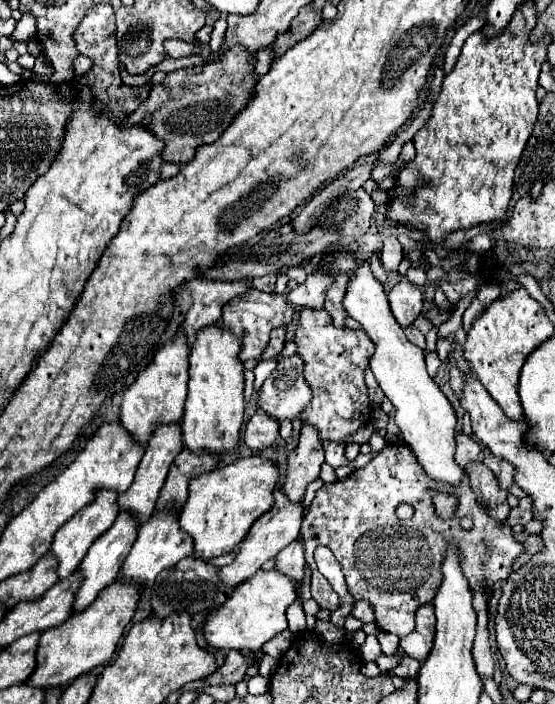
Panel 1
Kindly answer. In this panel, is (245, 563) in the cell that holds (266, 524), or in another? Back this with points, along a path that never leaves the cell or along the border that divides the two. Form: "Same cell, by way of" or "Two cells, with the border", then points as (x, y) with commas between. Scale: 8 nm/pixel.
Same cell, by way of (255, 544)

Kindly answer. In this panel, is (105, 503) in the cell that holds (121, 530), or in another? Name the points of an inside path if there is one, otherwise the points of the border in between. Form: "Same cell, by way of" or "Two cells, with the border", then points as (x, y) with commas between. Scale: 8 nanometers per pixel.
Two cells, with the border (74, 574), (82, 563), (84, 556), (93, 547), (94, 542), (106, 530), (112, 527), (119, 511)

